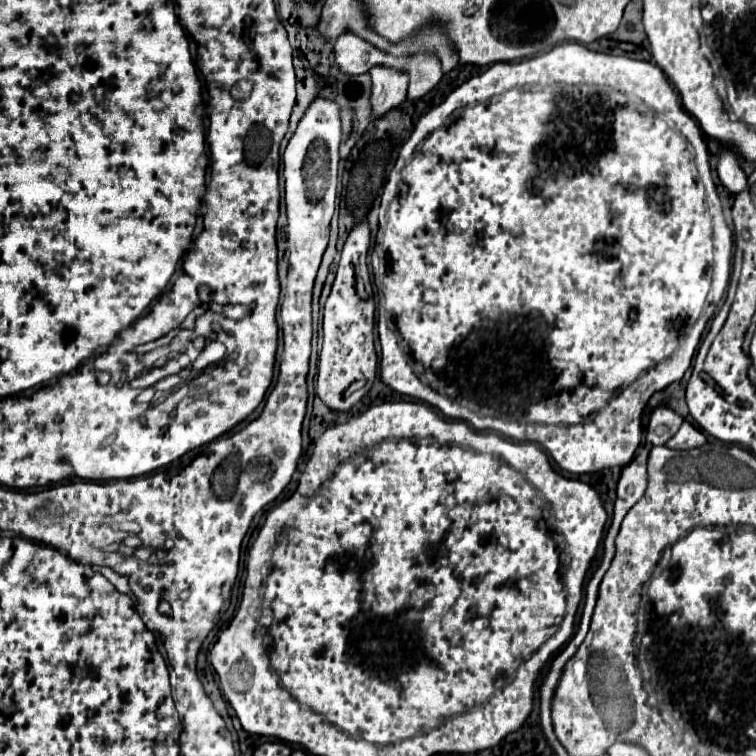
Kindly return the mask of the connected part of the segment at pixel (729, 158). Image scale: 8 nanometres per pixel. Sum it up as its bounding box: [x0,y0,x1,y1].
[717,148,747,194]

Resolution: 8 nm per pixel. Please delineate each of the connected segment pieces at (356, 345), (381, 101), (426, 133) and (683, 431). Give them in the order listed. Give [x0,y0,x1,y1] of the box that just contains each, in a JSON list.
[[317,242,377,408],[371,66,409,118],[371,43,733,474],[667,422,707,450]]

